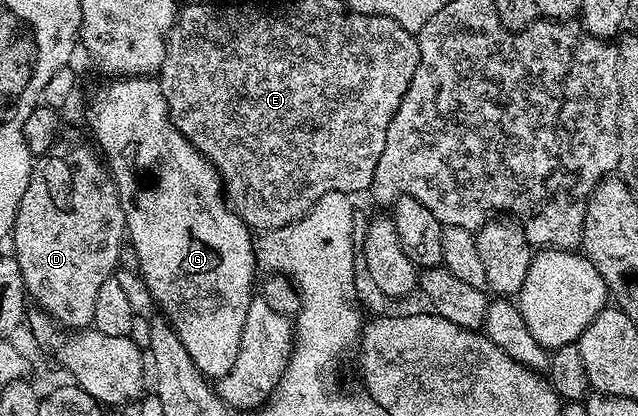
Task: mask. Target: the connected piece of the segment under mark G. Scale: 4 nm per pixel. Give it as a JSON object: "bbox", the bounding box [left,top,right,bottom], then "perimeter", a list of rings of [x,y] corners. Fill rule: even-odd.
{"bbox":[88,76,258,379],"perimeter":[[[120,76],[109,82],[112,83],[97,92],[88,122],[96,137],[95,145],[110,163],[110,173],[116,180],[126,238],[131,250],[133,248],[136,252],[144,286],[164,309],[163,317],[172,326],[178,340],[182,340],[186,352],[190,352],[190,360],[198,364],[205,378],[222,379],[238,360],[246,312],[254,305],[252,281],[258,267],[253,231],[228,205],[220,171],[195,150],[172,122],[159,81],[152,76]]]}

